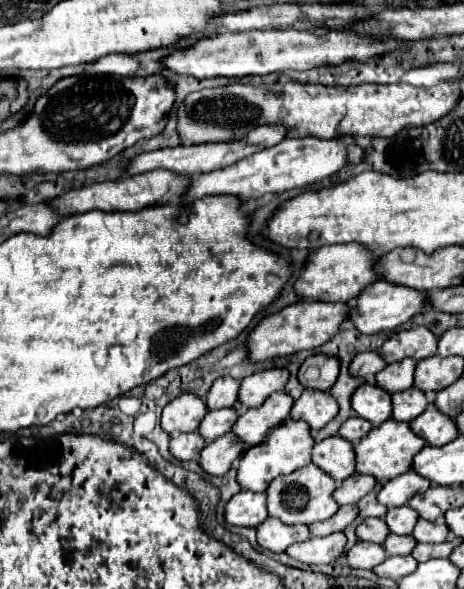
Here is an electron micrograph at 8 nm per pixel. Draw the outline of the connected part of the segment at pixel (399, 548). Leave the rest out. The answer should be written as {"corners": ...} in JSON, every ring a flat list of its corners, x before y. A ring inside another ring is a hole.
{"corners":[[388,534,384,540,384,550,386,554,410,554,412,548,416,546,416,540,412,536,398,536,398,534]]}

